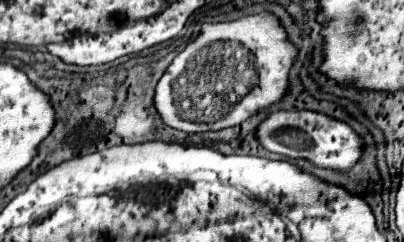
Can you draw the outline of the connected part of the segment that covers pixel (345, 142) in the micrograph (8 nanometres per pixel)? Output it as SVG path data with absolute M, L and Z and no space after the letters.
M310 110L274 112L268 120L264 120L258 126L256 138L266 150L274 154L282 154L292 160L308 160L318 168L330 168L338 172L352 170L366 152L366 142L354 128L350 128L342 120L330 118L326 114L310 112Z

